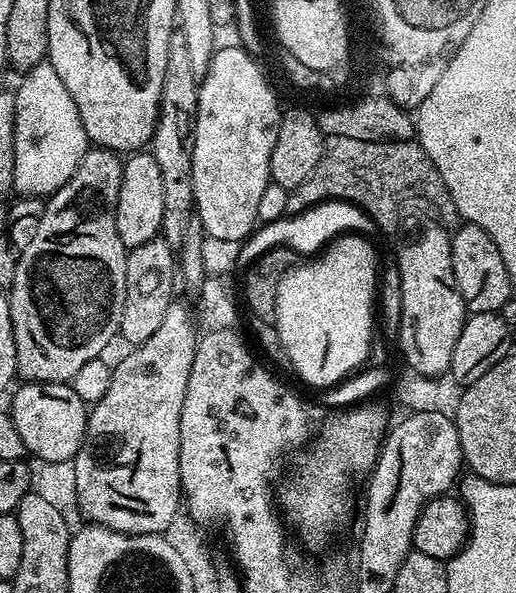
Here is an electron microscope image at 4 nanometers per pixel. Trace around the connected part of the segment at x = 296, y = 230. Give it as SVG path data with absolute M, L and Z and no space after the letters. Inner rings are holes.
M329 200L309 207L301 214L285 216L273 222L260 224L246 240L238 246L237 263L241 269L248 268L263 253L275 247L289 247L299 255L313 255L327 244L344 234L362 234L366 237L376 232L373 218L355 206L354 203L341 200Z

